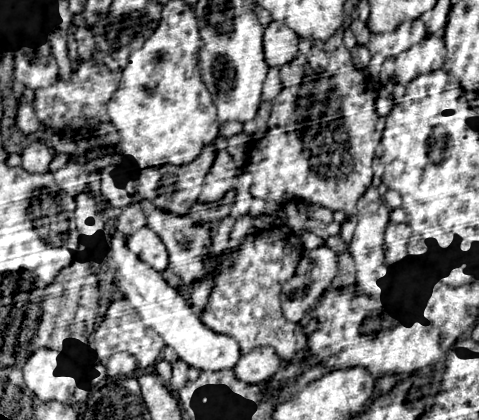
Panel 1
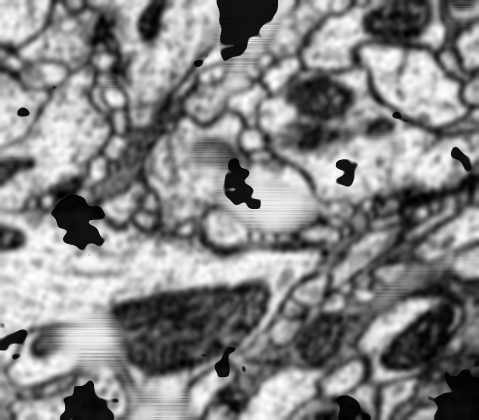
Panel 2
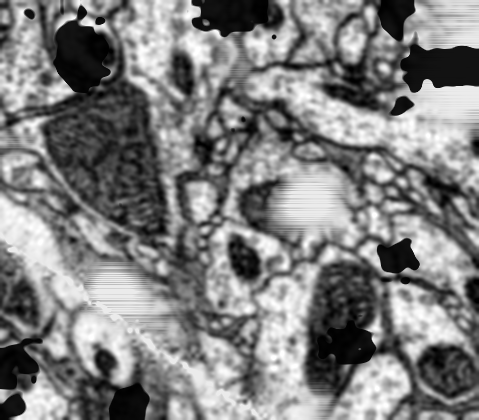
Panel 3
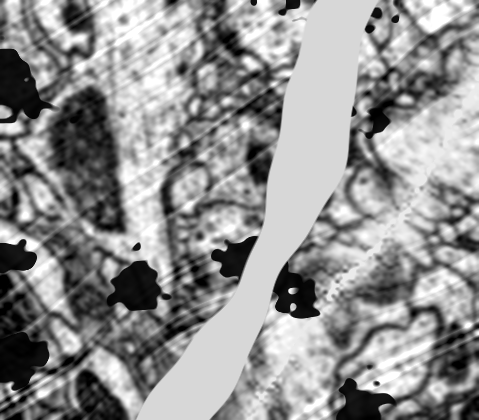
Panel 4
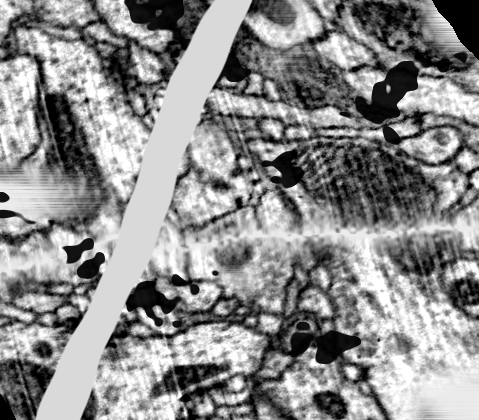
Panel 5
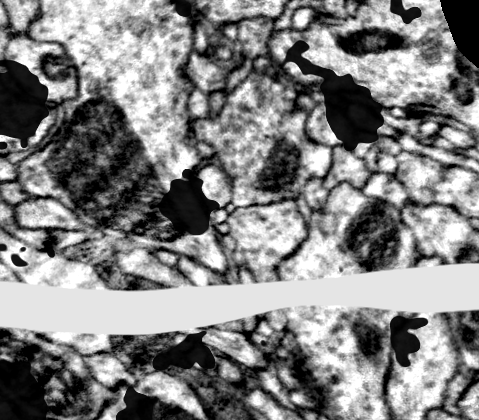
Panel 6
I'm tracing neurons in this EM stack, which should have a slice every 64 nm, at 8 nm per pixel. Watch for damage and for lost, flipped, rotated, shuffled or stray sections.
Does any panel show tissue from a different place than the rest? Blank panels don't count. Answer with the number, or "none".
1

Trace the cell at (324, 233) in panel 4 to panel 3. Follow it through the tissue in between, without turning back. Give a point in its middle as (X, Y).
(311, 240)

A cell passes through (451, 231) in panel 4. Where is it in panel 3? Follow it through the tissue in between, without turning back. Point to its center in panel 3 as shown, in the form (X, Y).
(374, 195)

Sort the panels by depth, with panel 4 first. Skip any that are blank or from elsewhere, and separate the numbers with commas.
4, 2, 6, 5, 3

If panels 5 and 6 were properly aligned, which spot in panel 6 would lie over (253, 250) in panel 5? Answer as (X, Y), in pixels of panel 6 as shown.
(263, 163)

